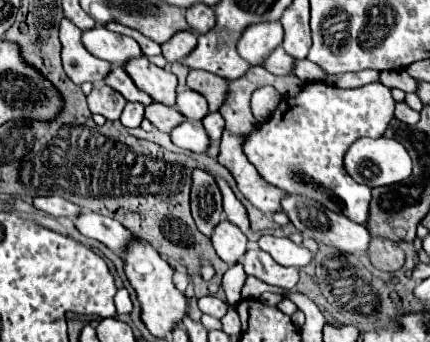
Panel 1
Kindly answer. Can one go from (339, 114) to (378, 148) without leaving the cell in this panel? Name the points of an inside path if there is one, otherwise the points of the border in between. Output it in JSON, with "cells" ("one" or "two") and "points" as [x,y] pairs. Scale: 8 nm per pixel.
{"cells":"two","points":[[371,190],[367,185],[351,180],[351,177],[343,168],[343,158],[354,141],[366,137],[380,138],[385,136]]}

